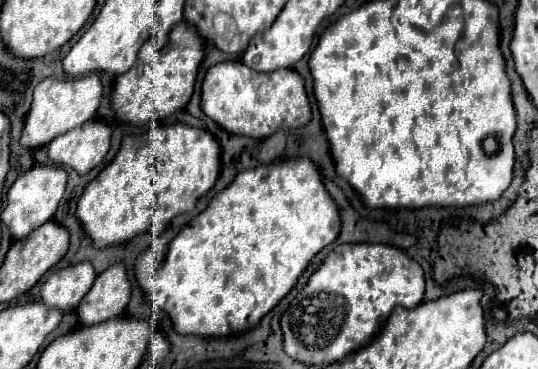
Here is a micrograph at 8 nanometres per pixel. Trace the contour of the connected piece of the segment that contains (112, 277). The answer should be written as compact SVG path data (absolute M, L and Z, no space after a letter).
M116 263L96 277L94 287L78 305L78 321L86 327L120 317L126 311L128 301L130 281L126 275L126 267L122 263Z

